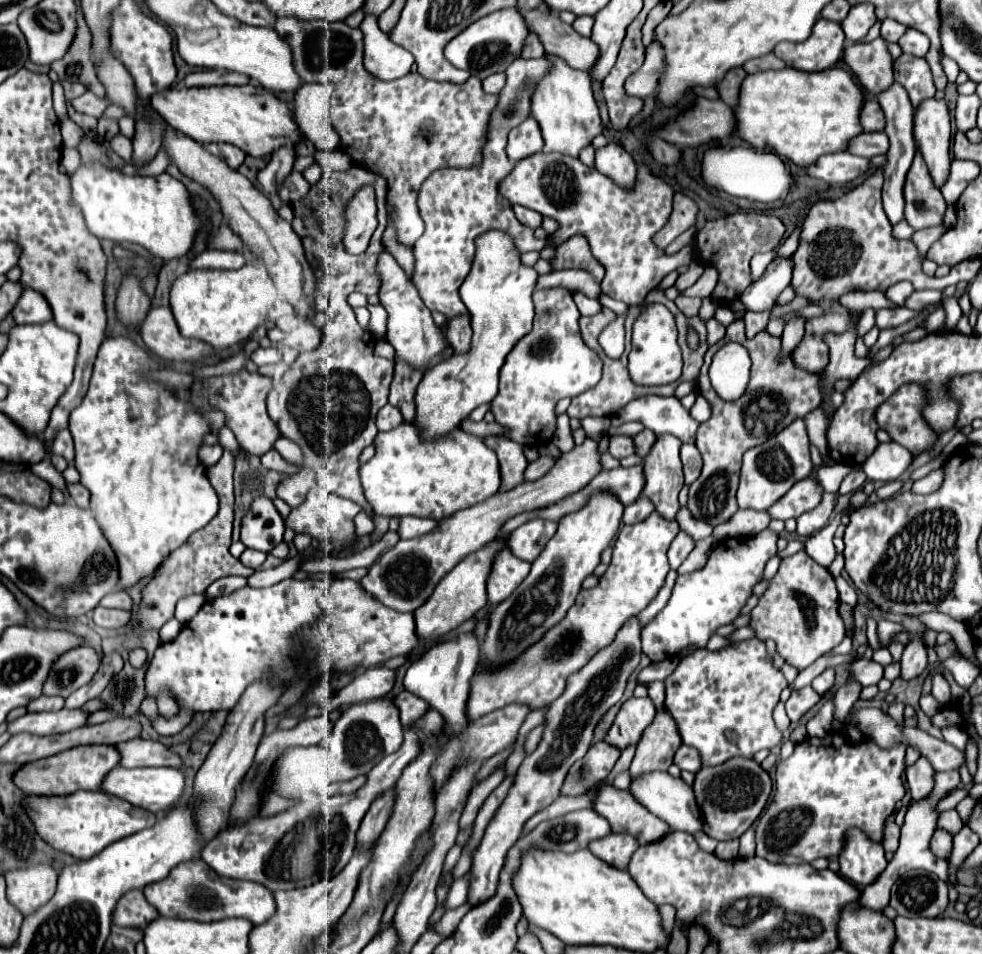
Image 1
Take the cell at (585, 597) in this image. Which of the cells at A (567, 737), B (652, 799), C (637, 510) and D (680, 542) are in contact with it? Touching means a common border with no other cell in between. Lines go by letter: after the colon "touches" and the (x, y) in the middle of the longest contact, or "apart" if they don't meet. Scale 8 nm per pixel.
A: touches (590, 660)
B: apart
C: touches (641, 521)
D: touches (668, 550)

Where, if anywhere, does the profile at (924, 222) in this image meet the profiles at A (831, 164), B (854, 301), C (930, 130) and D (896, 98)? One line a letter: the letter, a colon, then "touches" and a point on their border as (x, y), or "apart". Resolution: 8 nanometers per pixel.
A: apart
B: apart
C: touches (928, 169)
D: touches (904, 186)

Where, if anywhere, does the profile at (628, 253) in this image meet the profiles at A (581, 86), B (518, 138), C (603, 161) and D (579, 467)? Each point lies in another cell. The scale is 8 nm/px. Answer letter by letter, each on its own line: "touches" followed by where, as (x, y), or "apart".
A: touches (559, 152)
B: touches (527, 155)
C: touches (614, 179)
D: apart

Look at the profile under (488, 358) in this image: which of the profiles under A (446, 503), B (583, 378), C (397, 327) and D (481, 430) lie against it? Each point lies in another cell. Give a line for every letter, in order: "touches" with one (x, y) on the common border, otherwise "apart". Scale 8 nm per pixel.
A: touches (432, 437)
B: touches (514, 346)
C: touches (434, 364)
D: touches (463, 419)

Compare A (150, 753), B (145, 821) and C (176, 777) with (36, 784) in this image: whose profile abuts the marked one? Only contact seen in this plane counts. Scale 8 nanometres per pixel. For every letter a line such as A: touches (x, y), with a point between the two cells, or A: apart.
A: touches (120, 753)
B: touches (63, 795)
C: touches (107, 775)

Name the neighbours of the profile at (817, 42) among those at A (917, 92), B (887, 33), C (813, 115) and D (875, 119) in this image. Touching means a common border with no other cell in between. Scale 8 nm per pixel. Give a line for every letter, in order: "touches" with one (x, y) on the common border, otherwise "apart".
A: apart
B: apart
C: touches (810, 71)
D: apart

